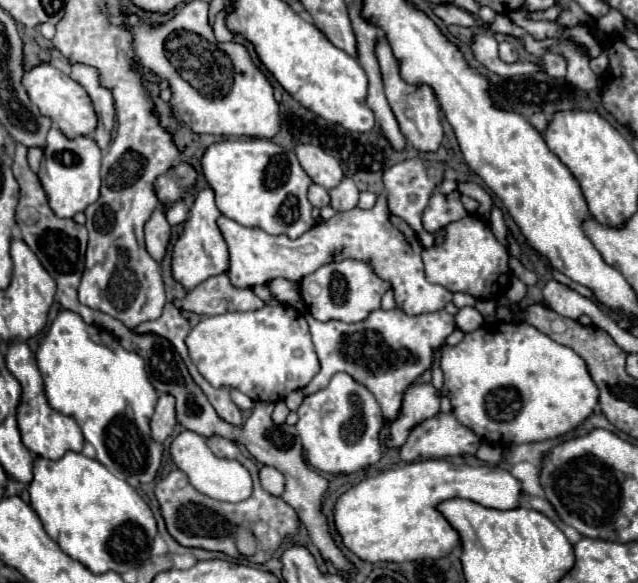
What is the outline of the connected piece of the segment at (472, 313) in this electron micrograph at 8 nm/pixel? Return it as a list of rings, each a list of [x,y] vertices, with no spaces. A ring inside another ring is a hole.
[[[462,308],[456,314],[456,326],[462,332],[474,332],[474,328],[480,328],[484,324],[484,316],[476,308]]]

